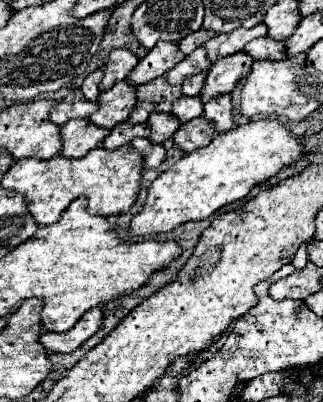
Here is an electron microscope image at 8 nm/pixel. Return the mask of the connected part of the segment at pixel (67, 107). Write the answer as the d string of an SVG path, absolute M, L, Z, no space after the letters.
M72 90L64 100L60 100L52 112L50 112L50 120L54 124L66 124L72 118L88 118L92 112L98 110L98 102L90 102L82 96L80 90Z

